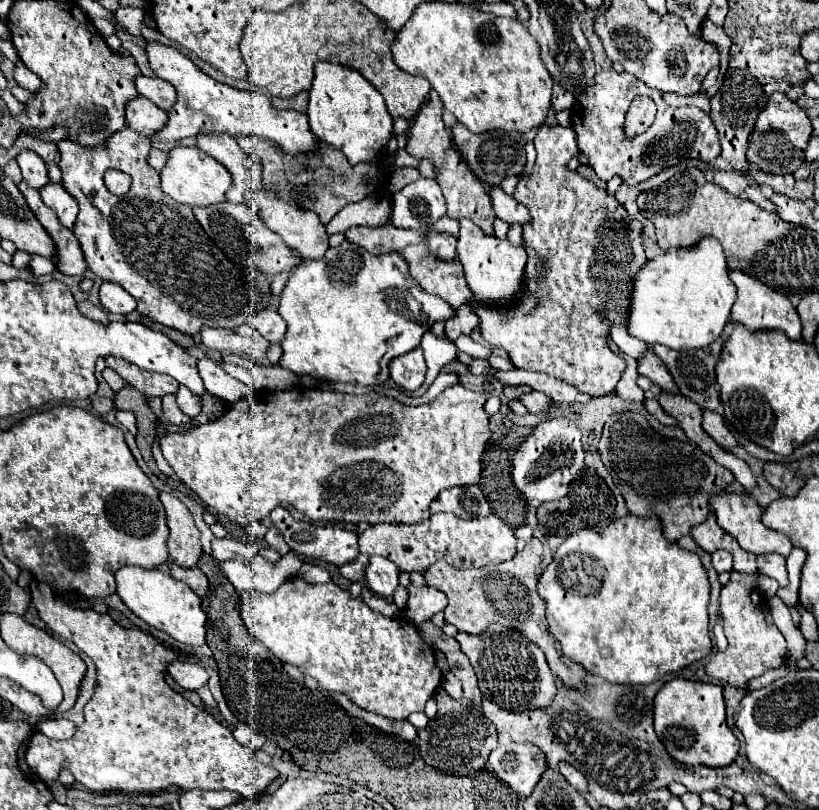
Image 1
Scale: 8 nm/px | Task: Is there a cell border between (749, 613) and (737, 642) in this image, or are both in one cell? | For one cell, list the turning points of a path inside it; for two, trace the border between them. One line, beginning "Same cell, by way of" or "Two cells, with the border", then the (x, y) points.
Same cell, by way of (746, 628)

